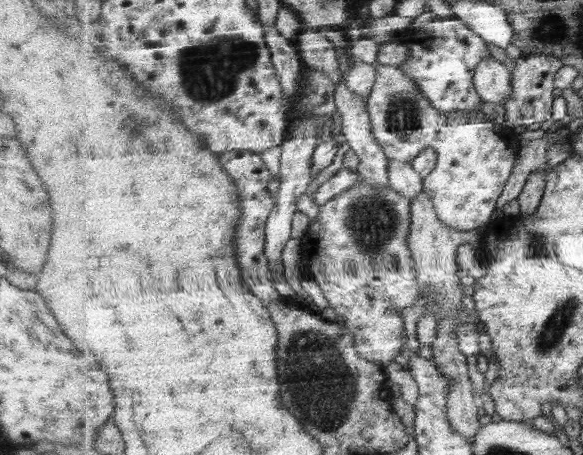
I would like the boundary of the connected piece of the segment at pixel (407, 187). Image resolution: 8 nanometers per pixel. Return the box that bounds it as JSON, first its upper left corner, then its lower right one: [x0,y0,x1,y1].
[387,159,424,199]

